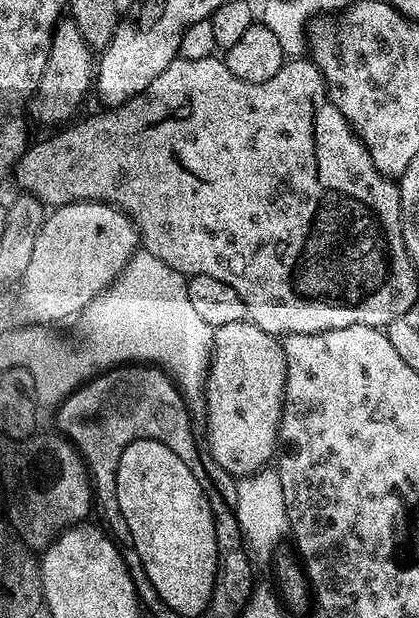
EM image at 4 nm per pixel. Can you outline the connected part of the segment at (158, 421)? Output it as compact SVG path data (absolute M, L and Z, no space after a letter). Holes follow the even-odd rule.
M131 362L125 366L112 368L95 376L93 380L83 384L78 391L61 401L57 405L58 424L63 429L59 429L65 433L70 443L85 457L93 479L99 485L101 485L100 483L113 485L119 476L121 458L125 454L126 447L129 446L129 442L124 440L124 438L132 438L132 434L134 434L134 440L136 440L136 434L138 432L142 434L142 420L138 420L138 418L142 418L142 410L152 414L150 424L148 424L150 428L144 432L144 434L150 434L150 440L164 442L167 448L171 448L173 452L180 446L190 446L190 442L188 442L188 422L186 420L192 415L192 409L186 405L186 400L181 395L185 396L180 391L177 383L161 367L151 366L145 362ZM124 404L138 404L138 406L142 404L144 408L136 416L136 414L128 414L128 412L132 412L132 408L128 410L128 406L124 408ZM110 432L112 434L116 432L118 436L110 438Z

